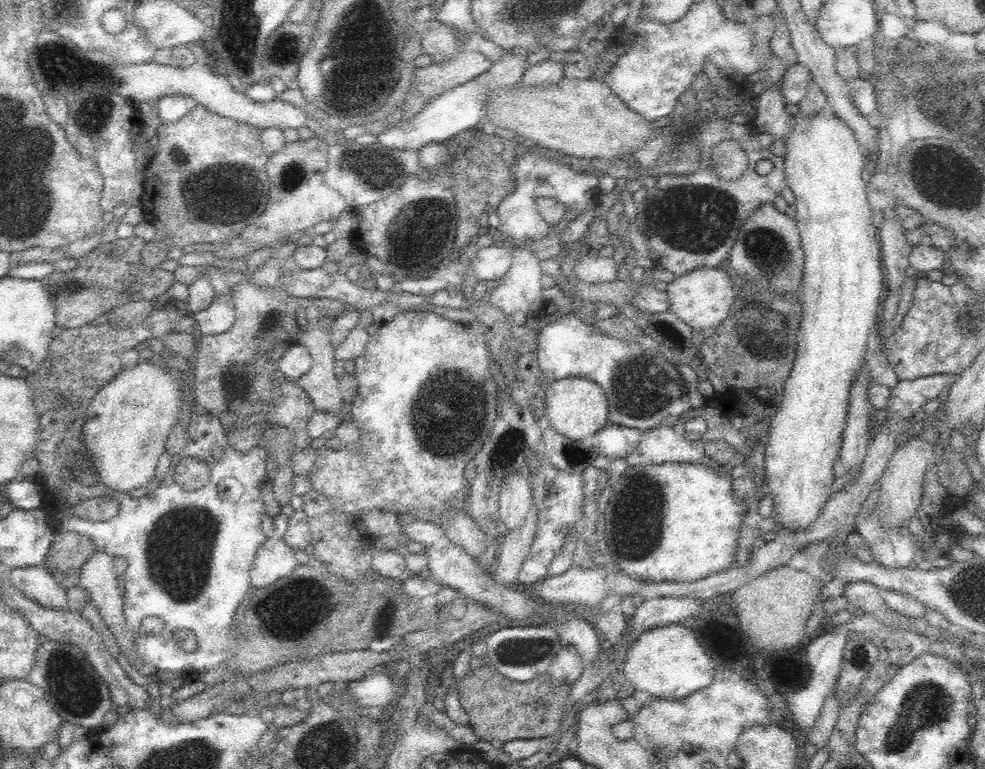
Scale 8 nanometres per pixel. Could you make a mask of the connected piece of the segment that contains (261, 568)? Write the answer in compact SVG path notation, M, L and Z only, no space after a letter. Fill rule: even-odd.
M277 536L268 537L257 550L252 570L251 588L264 588L272 582L288 577L298 565L295 550Z

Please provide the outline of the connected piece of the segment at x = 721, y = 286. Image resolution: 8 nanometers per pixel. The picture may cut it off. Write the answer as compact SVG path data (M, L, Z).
M704 267L676 277L669 283L667 292L670 311L696 332L710 331L724 322L736 298L734 282L728 278L728 270L718 270L718 268Z

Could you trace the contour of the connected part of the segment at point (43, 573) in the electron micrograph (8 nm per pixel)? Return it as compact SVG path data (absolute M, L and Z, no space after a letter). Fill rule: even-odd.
M44 564L41 566L28 566L27 568L14 568L10 570L8 580L12 589L16 589L46 608L68 609L66 600L67 589L62 588L53 578L53 574Z

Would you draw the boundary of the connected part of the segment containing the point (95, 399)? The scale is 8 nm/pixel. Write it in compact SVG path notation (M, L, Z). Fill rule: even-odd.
M138 363L120 370L106 386L92 397L88 418L84 422L84 444L95 466L99 482L112 490L129 493L135 488L146 487L154 480L154 471L160 456L165 452L170 430L178 424L181 414L182 382L178 376L184 372L173 363Z

